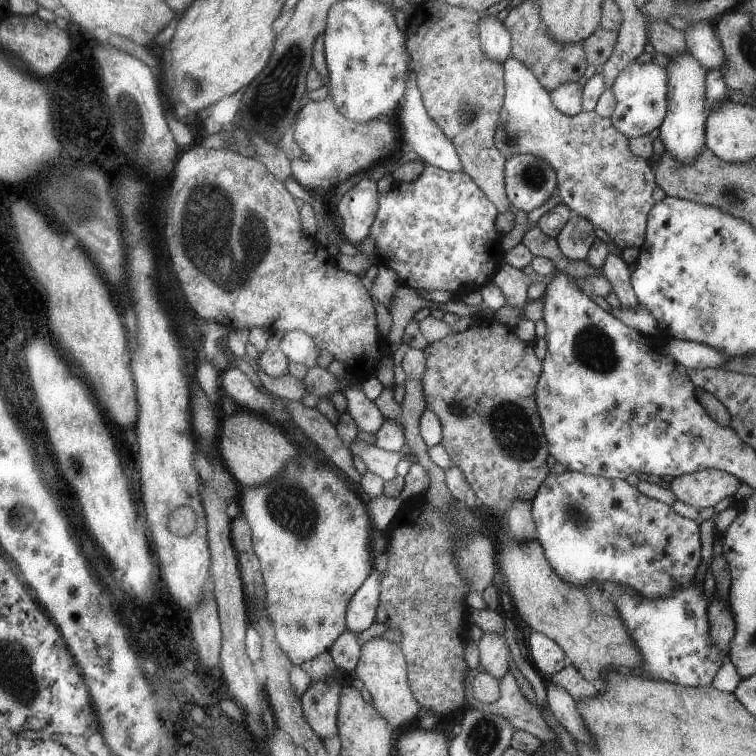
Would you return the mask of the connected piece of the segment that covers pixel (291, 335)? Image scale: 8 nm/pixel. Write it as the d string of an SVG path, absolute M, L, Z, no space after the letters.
M288 331L275 348L284 352L289 361L294 361L308 368L318 367L320 350L314 344L312 336L302 331Z

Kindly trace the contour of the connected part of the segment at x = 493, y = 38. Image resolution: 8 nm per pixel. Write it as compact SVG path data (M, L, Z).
M485 16L479 20L480 30L480 46L484 48L484 54L488 54L488 58L492 58L494 62L504 62L506 58L511 57L512 36L511 31L504 26L504 22L500 22L496 16Z

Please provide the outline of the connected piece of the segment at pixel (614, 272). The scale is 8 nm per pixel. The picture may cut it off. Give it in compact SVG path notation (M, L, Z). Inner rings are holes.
M608 254L604 258L602 264L602 273L608 278L608 282L612 284L612 290L616 292L616 296L620 299L623 308L638 308L638 300L630 282L630 270L628 264L622 256L618 254Z

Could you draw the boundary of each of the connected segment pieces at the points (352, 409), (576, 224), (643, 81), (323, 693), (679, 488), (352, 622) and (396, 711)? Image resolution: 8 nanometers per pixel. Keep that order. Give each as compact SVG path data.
M344 386L342 393L347 402L346 417L356 422L358 431L375 434L382 428L385 417L359 386Z
M572 213L556 240L568 260L584 261L597 237L595 226L587 218Z
M631 62L611 86L616 98L611 120L628 139L642 137L658 128L667 116L670 75L665 68L654 63Z
M341 673L330 682L311 682L306 692L299 696L306 722L322 741L337 734L340 691L347 680L348 677Z
M704 469L676 477L670 484L677 501L701 509L716 506L740 488L739 478L716 469Z
M372 573L363 586L356 590L347 606L347 628L356 634L374 624L379 603L380 575Z
M376 636L361 646L358 664L351 675L354 677L354 682L362 681L364 683L366 690L372 696L372 704L380 712L380 716L386 718L388 724L392 728L396 728L398 733L409 725L415 725L416 716L420 712L419 701L411 690L407 670L407 659L400 650L400 646Z

